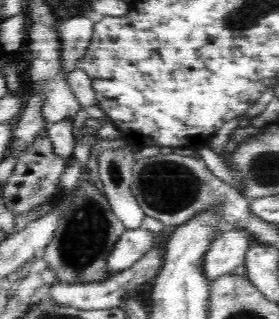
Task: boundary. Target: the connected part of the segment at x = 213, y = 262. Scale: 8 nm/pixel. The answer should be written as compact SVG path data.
M223 229L203 258L203 271L209 284L218 276L226 275L245 264L245 254L254 241L251 233L243 229Z

